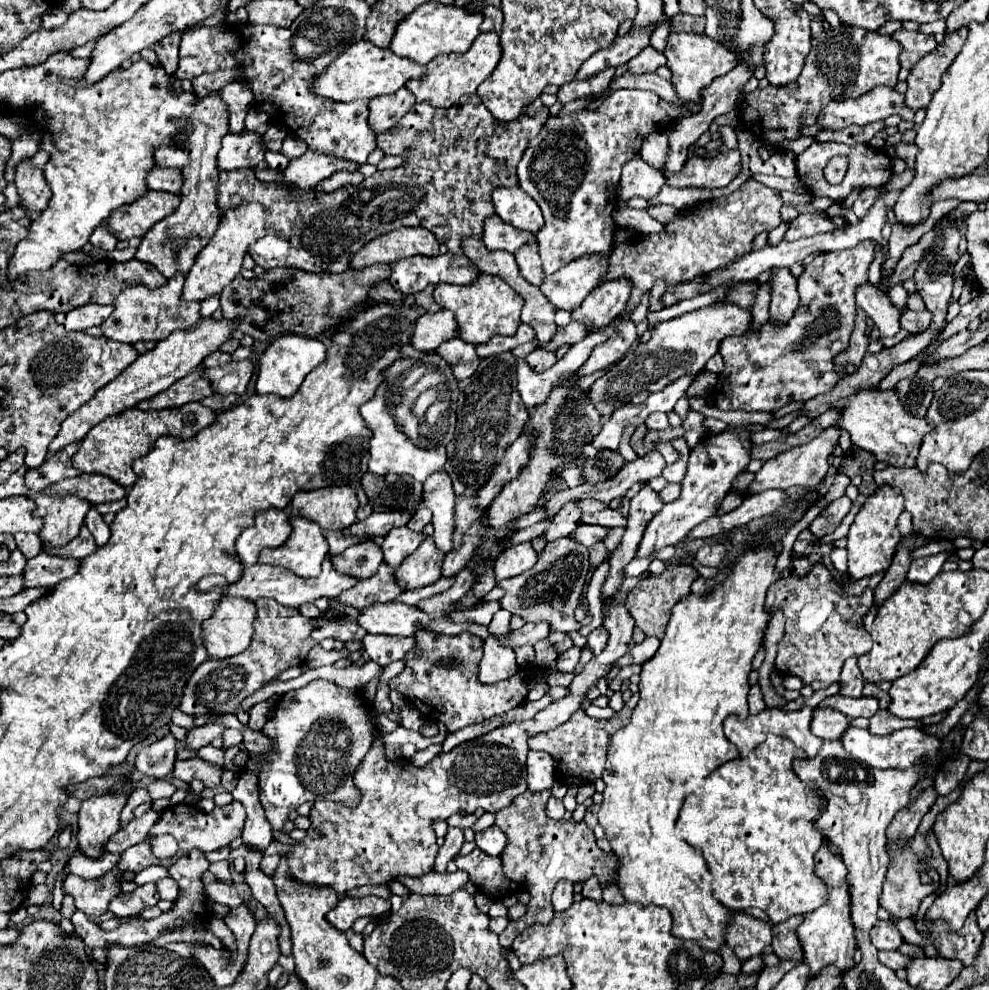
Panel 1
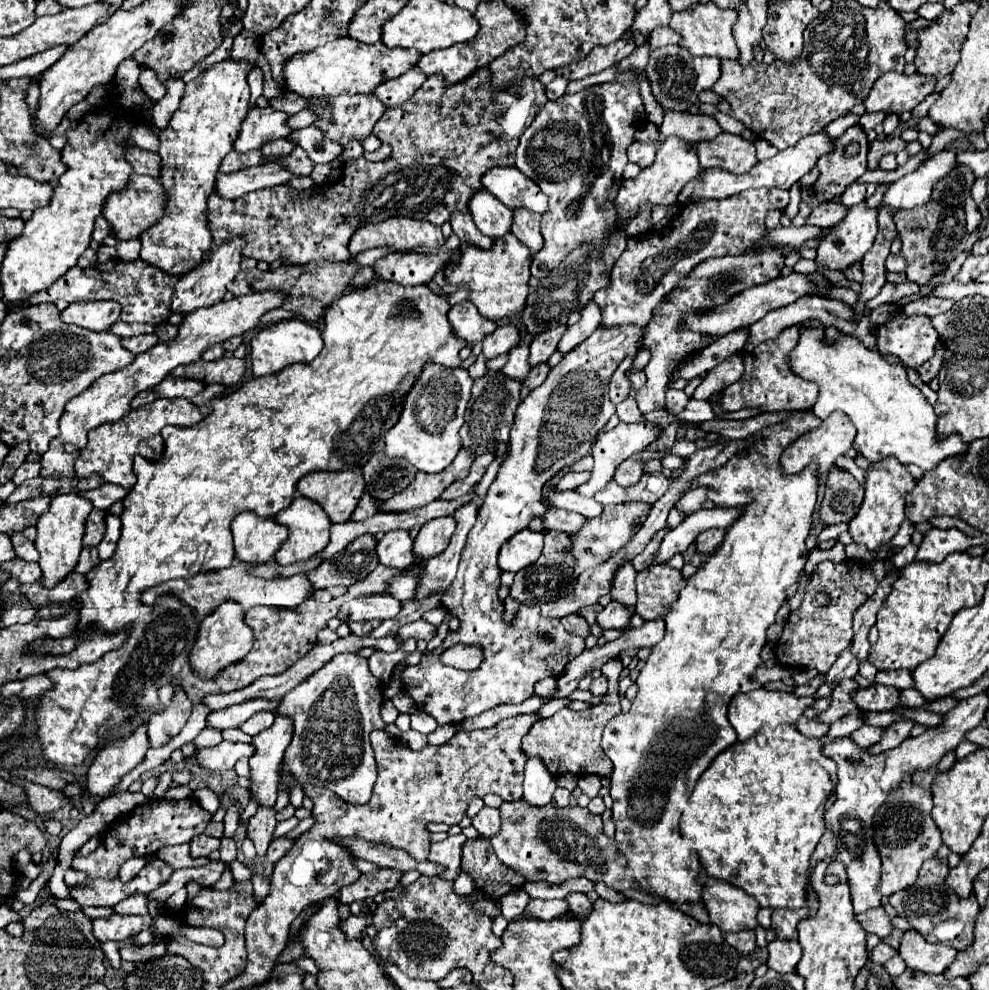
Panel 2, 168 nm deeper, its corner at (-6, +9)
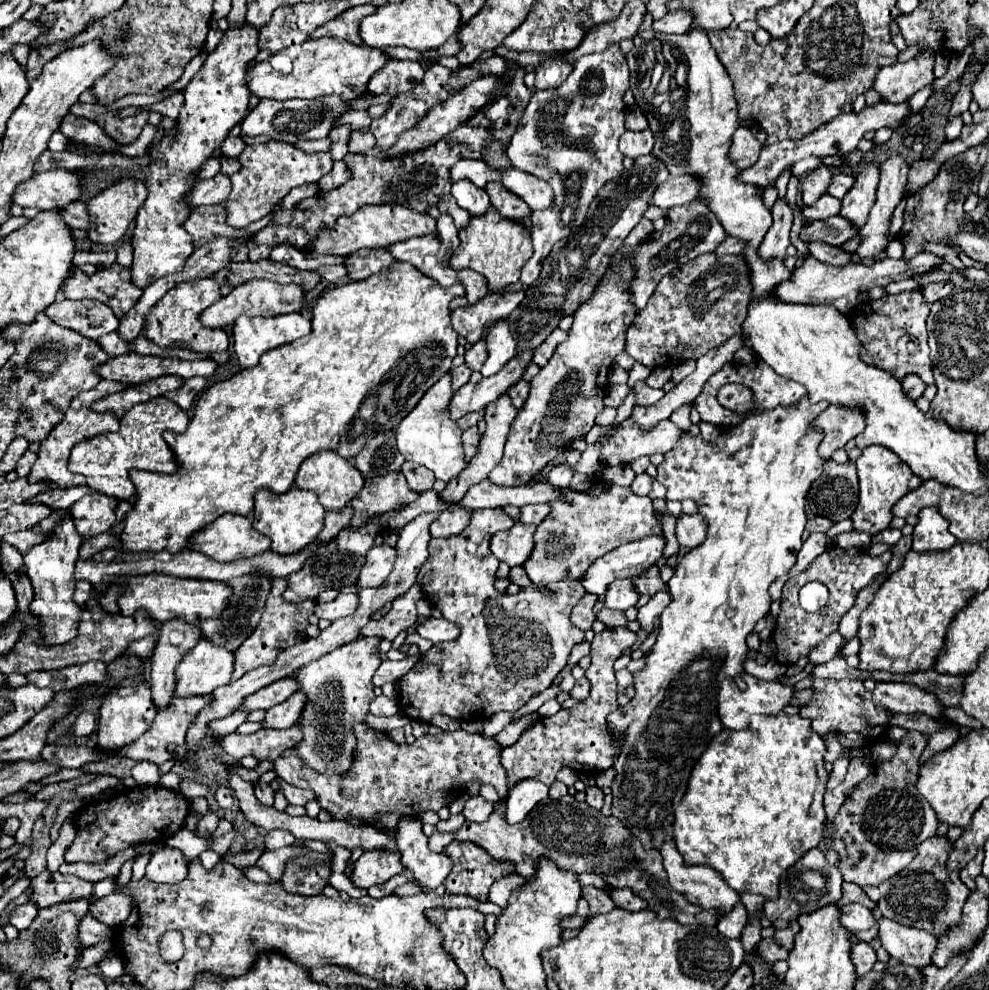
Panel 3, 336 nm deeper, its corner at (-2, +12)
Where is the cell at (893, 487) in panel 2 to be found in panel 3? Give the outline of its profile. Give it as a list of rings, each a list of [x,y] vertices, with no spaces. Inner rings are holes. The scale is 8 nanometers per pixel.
[[[885,446],[863,448],[863,454],[857,458],[855,464],[857,464],[857,474],[859,474],[861,494],[859,494],[859,504],[851,516],[853,528],[875,536],[881,530],[889,528],[889,522],[893,518],[891,508],[895,502],[899,502],[907,494],[907,484],[909,484],[913,472],[895,452],[887,450]]]

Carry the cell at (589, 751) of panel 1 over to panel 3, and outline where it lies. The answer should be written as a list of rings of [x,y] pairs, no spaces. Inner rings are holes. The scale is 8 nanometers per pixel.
[[[625,626],[595,634],[595,640],[591,642],[593,662],[587,668],[587,676],[591,682],[589,698],[575,704],[571,710],[561,710],[555,716],[539,718],[531,728],[527,728],[521,734],[521,738],[513,746],[501,750],[501,764],[505,766],[507,772],[509,790],[517,782],[527,778],[535,778],[551,786],[555,782],[555,774],[563,766],[569,766],[575,772],[607,770],[613,766],[613,760],[621,752],[621,746],[615,742],[615,738],[609,734],[607,728],[607,716],[619,706],[613,664],[625,652],[625,648],[631,648],[635,644],[635,640],[637,640],[635,632],[631,632]]]

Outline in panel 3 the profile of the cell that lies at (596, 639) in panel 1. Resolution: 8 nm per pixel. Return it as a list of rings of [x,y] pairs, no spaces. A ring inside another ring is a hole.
[[[615,580],[609,584],[605,594],[605,606],[615,610],[627,610],[629,606],[635,606],[637,600],[639,596],[633,586],[633,580]]]

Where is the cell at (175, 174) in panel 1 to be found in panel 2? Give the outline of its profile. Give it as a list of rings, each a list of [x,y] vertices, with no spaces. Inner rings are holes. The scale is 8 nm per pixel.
[[[129,147],[125,151],[125,157],[129,157],[129,163],[133,165],[133,171],[137,175],[149,175],[159,179],[161,177],[161,157],[157,157],[159,153],[151,153],[139,147]]]

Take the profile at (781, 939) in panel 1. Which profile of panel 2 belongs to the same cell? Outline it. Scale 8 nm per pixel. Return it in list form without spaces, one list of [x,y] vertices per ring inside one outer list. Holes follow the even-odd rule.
[[[775,909],[775,911],[773,911],[771,929],[775,929],[777,937],[783,939],[783,941],[797,939],[797,923],[799,923],[803,917],[813,915],[815,911],[817,911],[817,909],[797,909],[797,911],[791,911],[791,909]]]

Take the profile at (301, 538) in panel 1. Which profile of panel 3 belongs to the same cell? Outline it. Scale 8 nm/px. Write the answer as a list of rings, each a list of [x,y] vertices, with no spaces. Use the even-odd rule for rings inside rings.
[[[291,486],[285,494],[273,494],[271,490],[257,490],[253,514],[255,514],[253,528],[271,540],[273,552],[287,556],[303,550],[309,542],[317,538],[317,534],[323,530],[325,508],[319,504],[313,492]]]

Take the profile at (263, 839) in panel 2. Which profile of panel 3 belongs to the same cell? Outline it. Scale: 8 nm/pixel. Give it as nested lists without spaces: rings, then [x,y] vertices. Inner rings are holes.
[[[257,782],[255,784],[255,794],[257,794],[257,800],[261,802],[261,804],[265,804],[265,806],[271,806],[273,804],[273,788],[269,786],[269,784],[265,784],[265,782]]]

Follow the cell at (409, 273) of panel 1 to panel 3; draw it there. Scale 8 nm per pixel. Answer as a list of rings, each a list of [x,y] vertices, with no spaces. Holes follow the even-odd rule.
[[[357,250],[345,258],[345,268],[347,268],[347,278],[349,280],[365,280],[371,274],[383,270],[385,266],[391,266],[395,258],[385,250]]]

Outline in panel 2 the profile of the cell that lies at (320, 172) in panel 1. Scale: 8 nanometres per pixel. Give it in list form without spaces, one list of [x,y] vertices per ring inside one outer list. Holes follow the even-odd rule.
[[[269,161],[259,167],[247,167],[235,173],[219,173],[217,175],[217,185],[215,191],[221,193],[223,197],[237,199],[249,191],[289,183],[295,175],[281,163],[281,161]]]

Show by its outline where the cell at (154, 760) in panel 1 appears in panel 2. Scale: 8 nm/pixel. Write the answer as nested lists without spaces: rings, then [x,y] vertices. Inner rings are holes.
[[[177,687],[177,693],[173,697],[173,703],[169,707],[165,707],[163,711],[155,713],[147,725],[147,735],[149,735],[149,745],[153,749],[169,743],[187,723],[189,715],[191,715],[191,707],[193,703],[185,697],[185,693],[181,693],[181,689]]]

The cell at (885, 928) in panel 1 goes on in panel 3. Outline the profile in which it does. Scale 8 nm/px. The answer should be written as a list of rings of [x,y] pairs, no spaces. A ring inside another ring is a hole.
[[[841,904],[841,918],[839,920],[847,932],[867,930],[875,924],[871,910],[861,904]]]

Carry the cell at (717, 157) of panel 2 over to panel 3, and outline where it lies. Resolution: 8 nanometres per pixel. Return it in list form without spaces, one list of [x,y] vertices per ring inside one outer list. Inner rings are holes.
[[[739,126],[733,134],[733,144],[731,144],[733,162],[745,170],[757,162],[759,150],[761,150],[761,142],[751,134],[747,126]]]

